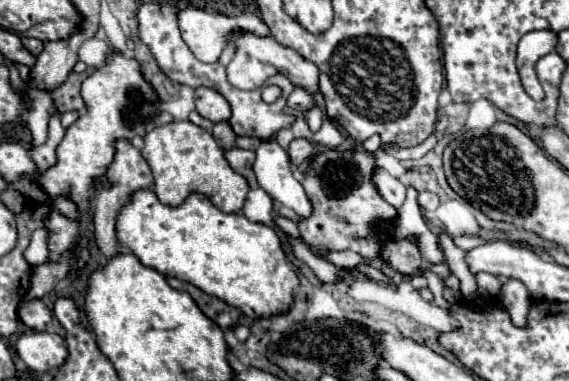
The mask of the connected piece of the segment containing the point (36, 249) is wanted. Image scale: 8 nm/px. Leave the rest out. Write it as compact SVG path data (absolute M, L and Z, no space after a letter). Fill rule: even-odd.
M36 230L30 236L30 244L24 250L24 258L30 266L38 266L48 260L48 246L46 246L46 232L44 230Z

